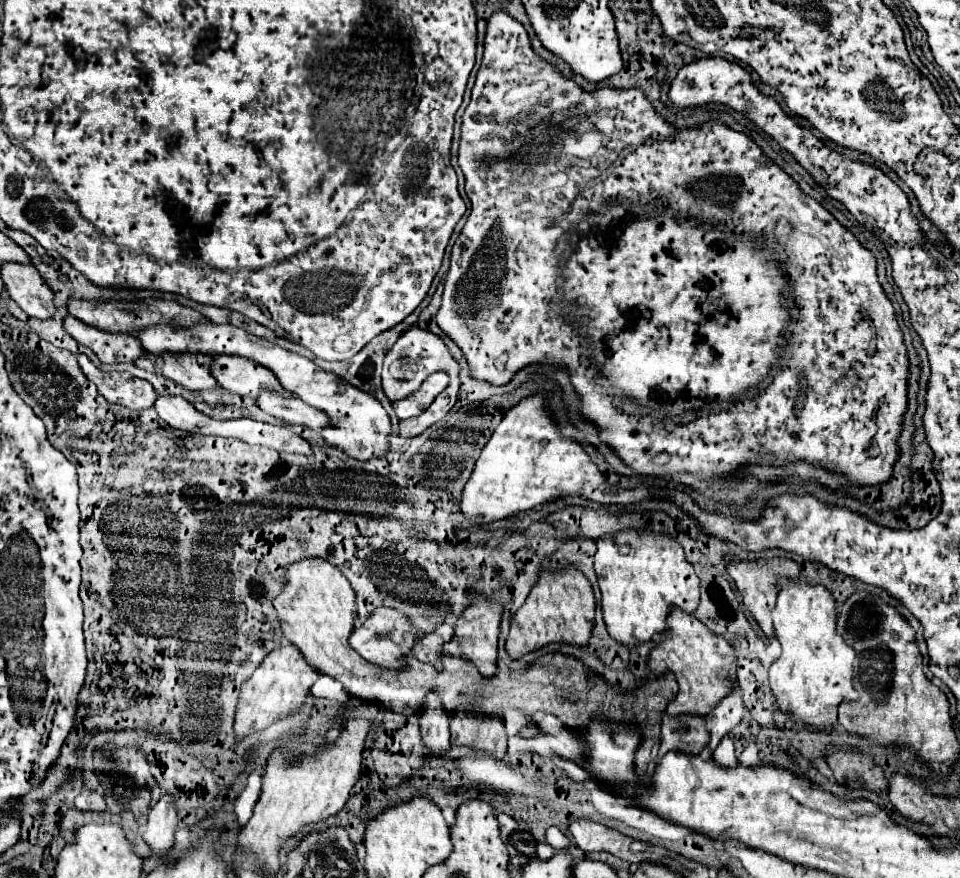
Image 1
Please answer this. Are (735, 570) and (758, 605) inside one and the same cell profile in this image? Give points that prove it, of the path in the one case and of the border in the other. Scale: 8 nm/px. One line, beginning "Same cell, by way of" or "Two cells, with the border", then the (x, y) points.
Same cell, by way of (752, 585)

